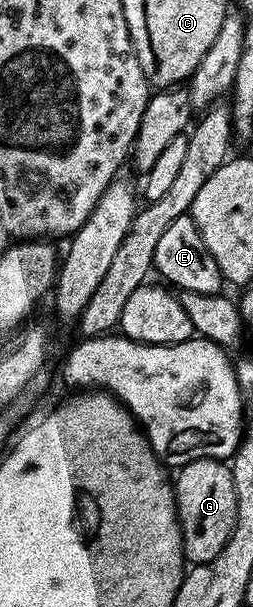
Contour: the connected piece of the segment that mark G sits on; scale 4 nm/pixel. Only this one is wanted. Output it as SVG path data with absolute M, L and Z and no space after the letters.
M192 460L189 464L180 465L178 476L175 476L173 484L173 499L177 501L177 521L181 524L181 545L185 551L186 561L190 565L206 564L211 562L211 558L215 558L223 550L223 546L227 546L227 542L233 533L233 527L237 521L237 495L235 494L235 482L233 481L233 470L228 463L219 460Z

